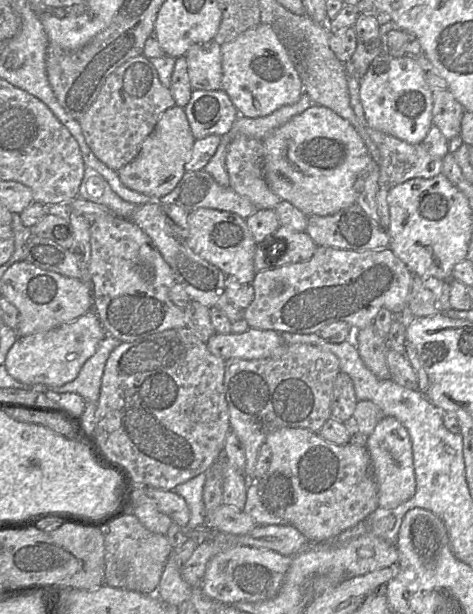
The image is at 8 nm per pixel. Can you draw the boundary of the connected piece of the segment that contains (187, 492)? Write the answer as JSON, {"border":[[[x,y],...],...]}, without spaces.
{"border":[[[200,473],[195,477],[179,484],[174,491],[187,503],[190,510],[190,520],[185,526],[191,533],[205,524],[205,510],[203,502],[203,488],[206,481],[206,473]]]}

